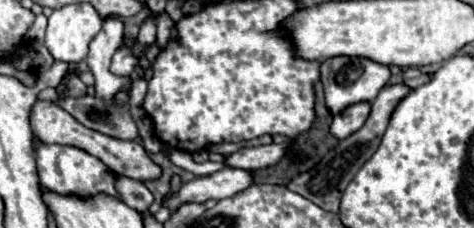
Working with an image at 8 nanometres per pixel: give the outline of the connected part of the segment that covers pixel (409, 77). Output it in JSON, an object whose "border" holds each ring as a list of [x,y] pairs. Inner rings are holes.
{"border":[[[408,68],[403,75],[403,83],[409,88],[417,88],[421,84],[425,84],[431,76],[422,73],[418,68]]]}

